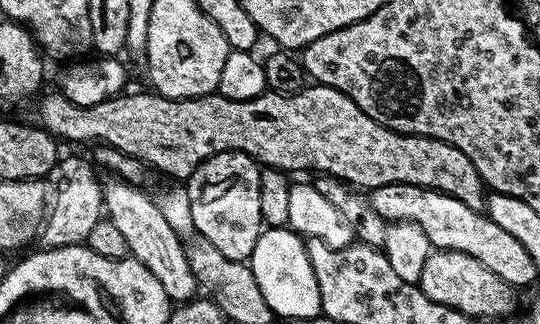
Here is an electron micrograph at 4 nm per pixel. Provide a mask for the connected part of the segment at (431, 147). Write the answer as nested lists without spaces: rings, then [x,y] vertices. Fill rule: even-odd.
[[[309,84],[303,89],[299,89],[296,93],[273,93],[265,91],[259,93],[254,99],[249,101],[239,101],[238,99],[230,99],[219,95],[209,95],[206,97],[162,97],[155,91],[147,91],[148,93],[132,93],[127,95],[117,95],[100,103],[94,103],[93,106],[79,106],[72,103],[59,91],[52,91],[52,94],[45,99],[40,105],[39,124],[47,129],[53,137],[68,141],[92,141],[91,143],[99,143],[117,148],[118,151],[124,152],[131,157],[142,159],[148,165],[151,165],[157,174],[165,173],[168,177],[176,177],[172,179],[187,179],[191,177],[199,165],[206,159],[210,159],[219,153],[245,153],[253,157],[261,166],[269,169],[282,169],[285,171],[293,171],[292,169],[312,169],[320,175],[336,177],[339,181],[347,181],[349,185],[361,190],[371,191],[382,187],[383,185],[417,185],[423,189],[437,189],[440,193],[450,195],[454,199],[462,199],[462,203],[466,203],[466,207],[471,209],[483,210],[486,205],[486,186],[478,175],[478,171],[474,167],[474,163],[470,163],[470,159],[466,159],[466,155],[462,155],[462,151],[458,151],[458,147],[447,145],[441,141],[435,141],[429,137],[415,137],[409,133],[396,133],[393,129],[388,129],[384,125],[378,124],[374,119],[370,119],[370,115],[366,115],[366,111],[362,111],[358,107],[358,103],[354,103],[354,99],[350,99],[342,91],[338,91],[334,87],[326,87],[325,85]]]

